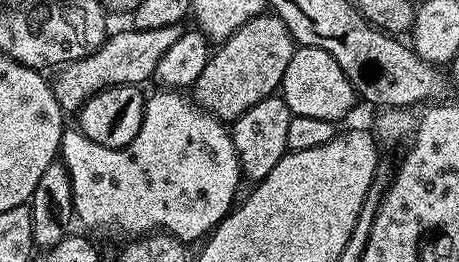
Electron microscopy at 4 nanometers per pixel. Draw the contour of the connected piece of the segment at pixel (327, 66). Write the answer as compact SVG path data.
M301 46L295 47L292 62L288 62L288 70L284 70L280 95L284 102L288 102L291 116L304 118L324 118L341 122L353 110L354 104L356 105L352 82L348 82L336 58L332 58L332 54L327 54L324 50Z

